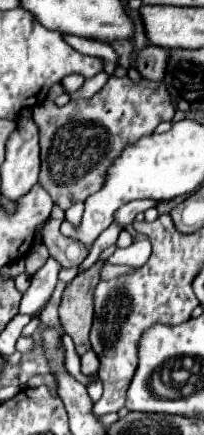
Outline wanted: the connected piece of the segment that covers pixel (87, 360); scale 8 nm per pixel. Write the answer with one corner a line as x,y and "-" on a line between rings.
87,351
83,357
81,357
81,373
83,375
91,375
95,373
99,367
99,361
95,359
95,353
93,351

